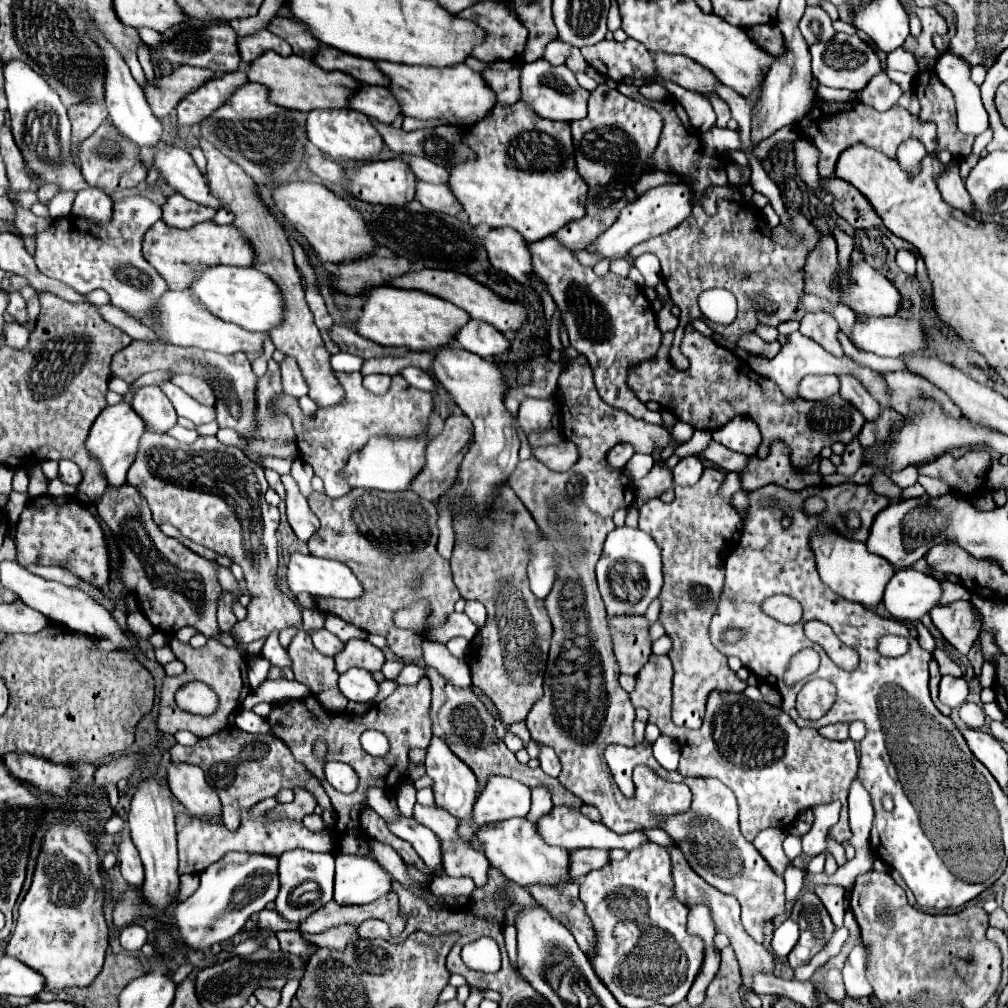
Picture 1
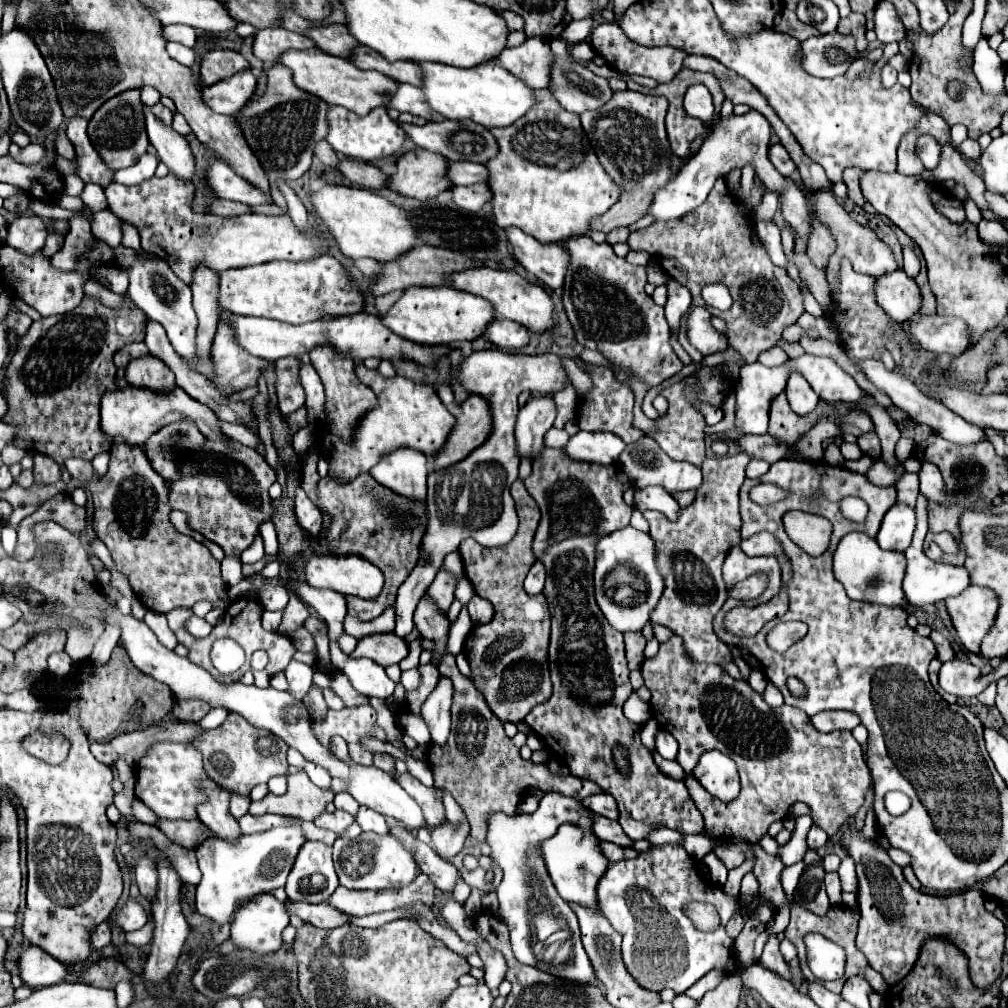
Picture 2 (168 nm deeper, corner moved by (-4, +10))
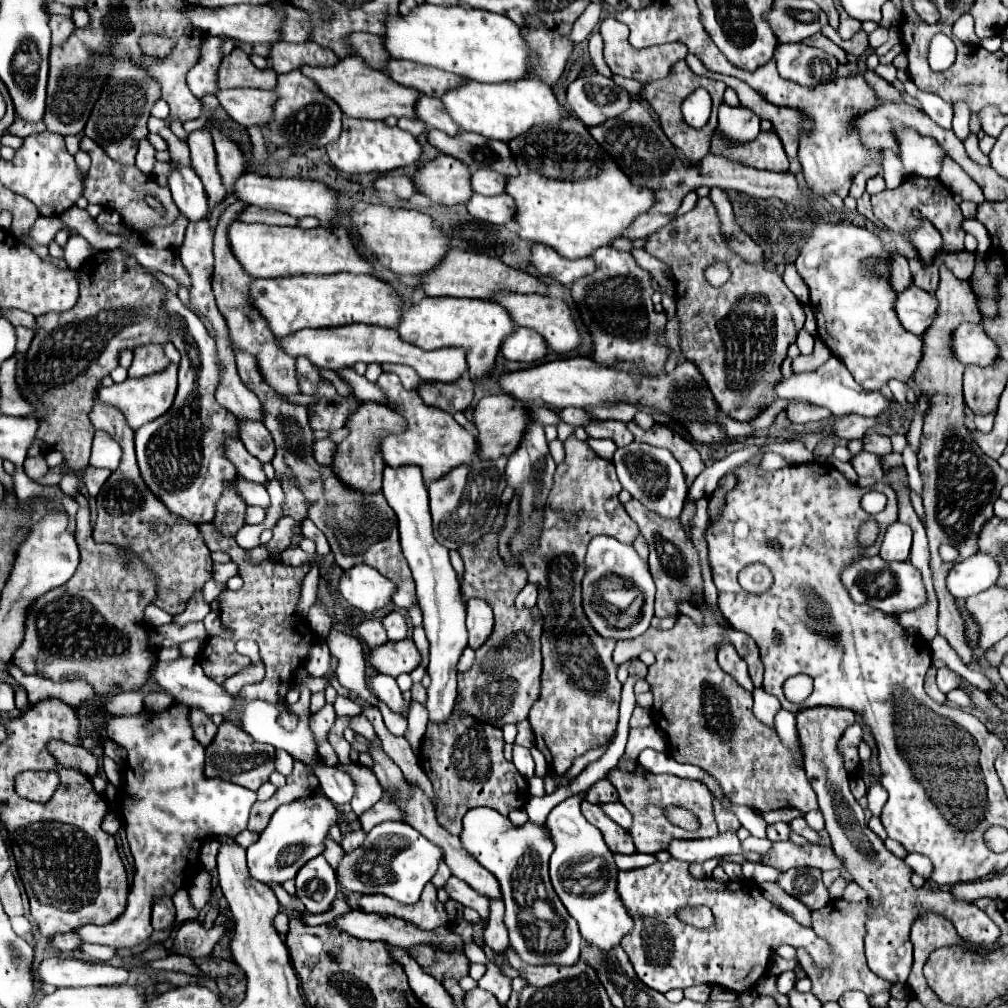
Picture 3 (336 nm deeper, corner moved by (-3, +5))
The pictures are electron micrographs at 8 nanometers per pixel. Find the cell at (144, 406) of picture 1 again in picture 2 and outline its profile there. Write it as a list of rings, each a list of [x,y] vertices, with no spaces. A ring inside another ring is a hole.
[[[144,354],[142,358],[132,358],[126,366],[126,382],[132,386],[144,386],[152,390],[172,390],[176,386],[172,370],[160,362],[160,358],[152,354]]]

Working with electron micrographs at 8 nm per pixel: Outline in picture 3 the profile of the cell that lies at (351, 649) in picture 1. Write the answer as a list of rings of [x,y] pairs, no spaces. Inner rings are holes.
[[[401,639],[395,643],[387,641],[379,647],[369,649],[367,661],[377,673],[397,677],[401,673],[411,673],[419,665],[421,655],[411,639]]]

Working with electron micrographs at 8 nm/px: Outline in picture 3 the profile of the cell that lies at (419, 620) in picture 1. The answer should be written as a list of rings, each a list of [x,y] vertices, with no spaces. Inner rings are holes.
[[[367,619],[361,625],[357,625],[357,637],[367,647],[377,647],[383,643],[383,623],[381,619]]]

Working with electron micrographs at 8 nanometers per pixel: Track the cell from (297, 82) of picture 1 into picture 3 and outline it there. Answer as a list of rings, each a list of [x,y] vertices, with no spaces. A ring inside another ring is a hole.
[[[351,55],[347,59],[339,59],[333,67],[309,67],[303,65],[301,73],[309,77],[313,83],[317,83],[319,91],[323,91],[327,97],[331,97],[341,111],[347,117],[355,119],[387,119],[387,117],[413,117],[415,119],[415,103],[419,99],[419,93],[411,87],[403,87],[395,83],[385,73],[371,69],[365,65],[363,59]]]

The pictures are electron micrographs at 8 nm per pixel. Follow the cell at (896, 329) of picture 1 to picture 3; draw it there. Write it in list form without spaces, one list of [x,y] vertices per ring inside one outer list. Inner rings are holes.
[[[961,323],[953,331],[951,351],[953,351],[953,357],[963,365],[975,363],[979,367],[987,367],[999,357],[997,345],[991,343],[983,327],[975,323]]]

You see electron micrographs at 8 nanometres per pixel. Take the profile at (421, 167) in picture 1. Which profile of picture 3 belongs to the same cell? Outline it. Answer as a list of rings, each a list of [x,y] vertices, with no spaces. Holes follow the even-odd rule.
[[[479,169],[471,173],[471,187],[481,195],[499,195],[505,187],[505,175],[495,175],[495,171]]]

